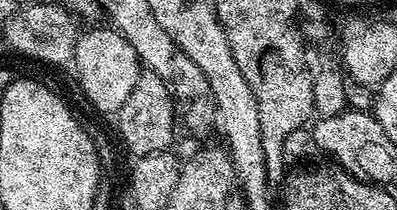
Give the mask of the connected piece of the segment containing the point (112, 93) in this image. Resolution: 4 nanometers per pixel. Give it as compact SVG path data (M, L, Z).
M96 27L77 38L74 64L76 63L76 75L80 78L80 87L84 90L85 97L100 111L118 113L122 105L126 105L126 97L130 97L130 92L138 81L142 64L130 41L116 29L108 27Z

